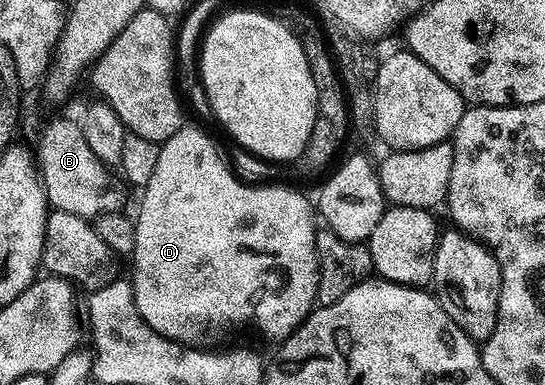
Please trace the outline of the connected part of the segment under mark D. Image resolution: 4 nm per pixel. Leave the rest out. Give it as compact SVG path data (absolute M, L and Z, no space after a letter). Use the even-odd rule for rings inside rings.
M184 125L159 146L152 181L148 181L148 185L141 188L140 195L142 195L142 204L139 205L138 215L136 214L134 219L136 229L136 249L132 256L134 304L140 317L144 317L144 321L156 333L160 333L173 343L199 349L210 349L215 345L222 345L220 343L229 337L233 327L255 327L260 334L267 335L275 341L281 341L288 338L314 310L318 301L318 258L314 240L316 215L312 210L311 200L309 203L300 192L293 191L290 187L249 187L248 184L241 183L226 168L226 163L218 156L213 141L200 128Z

